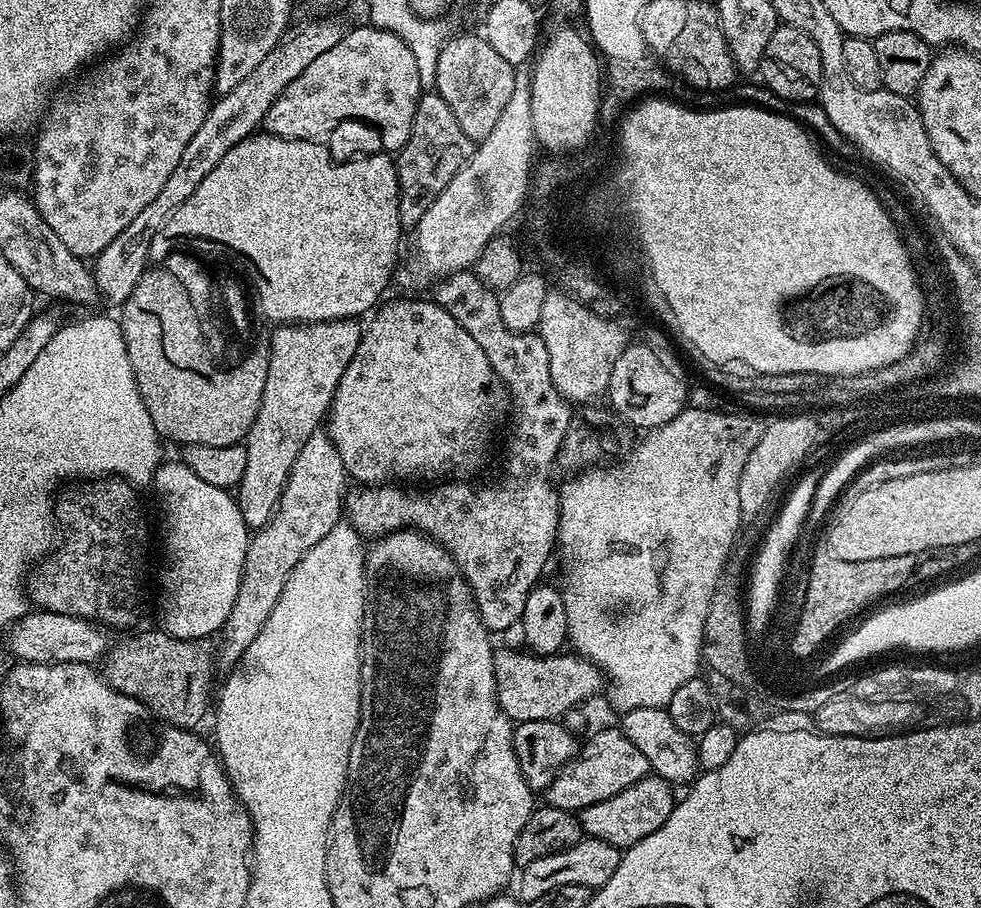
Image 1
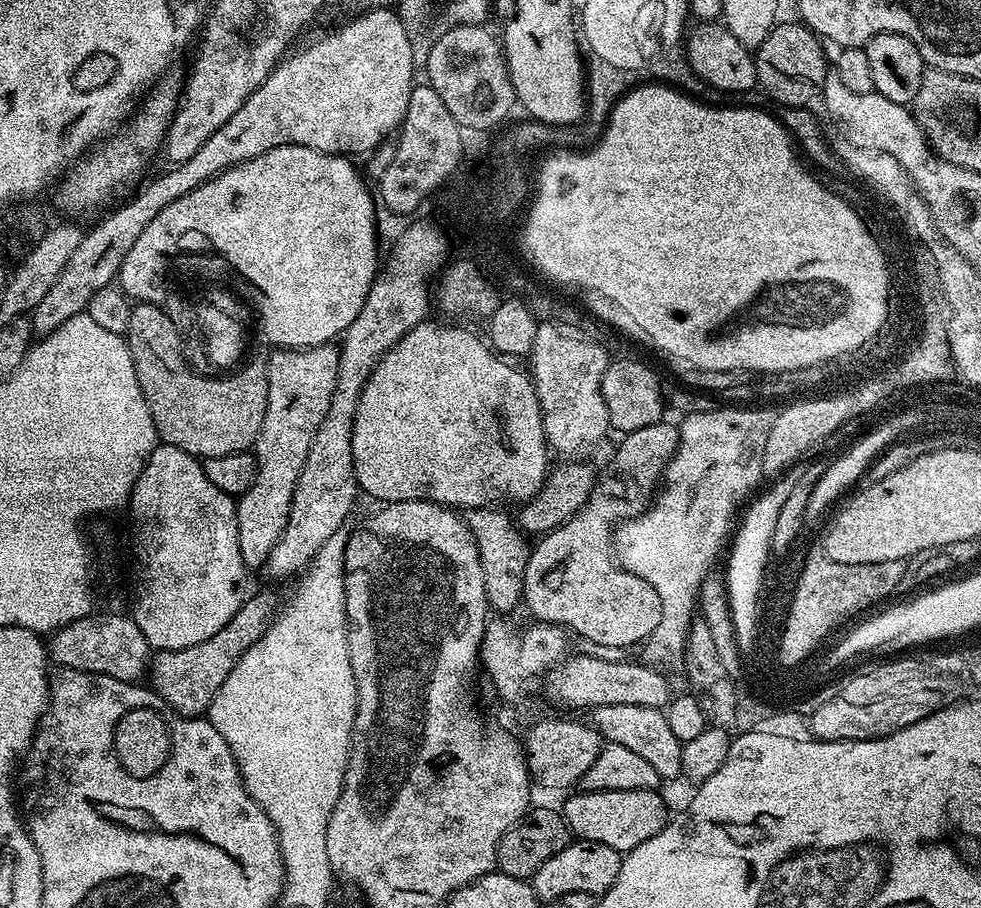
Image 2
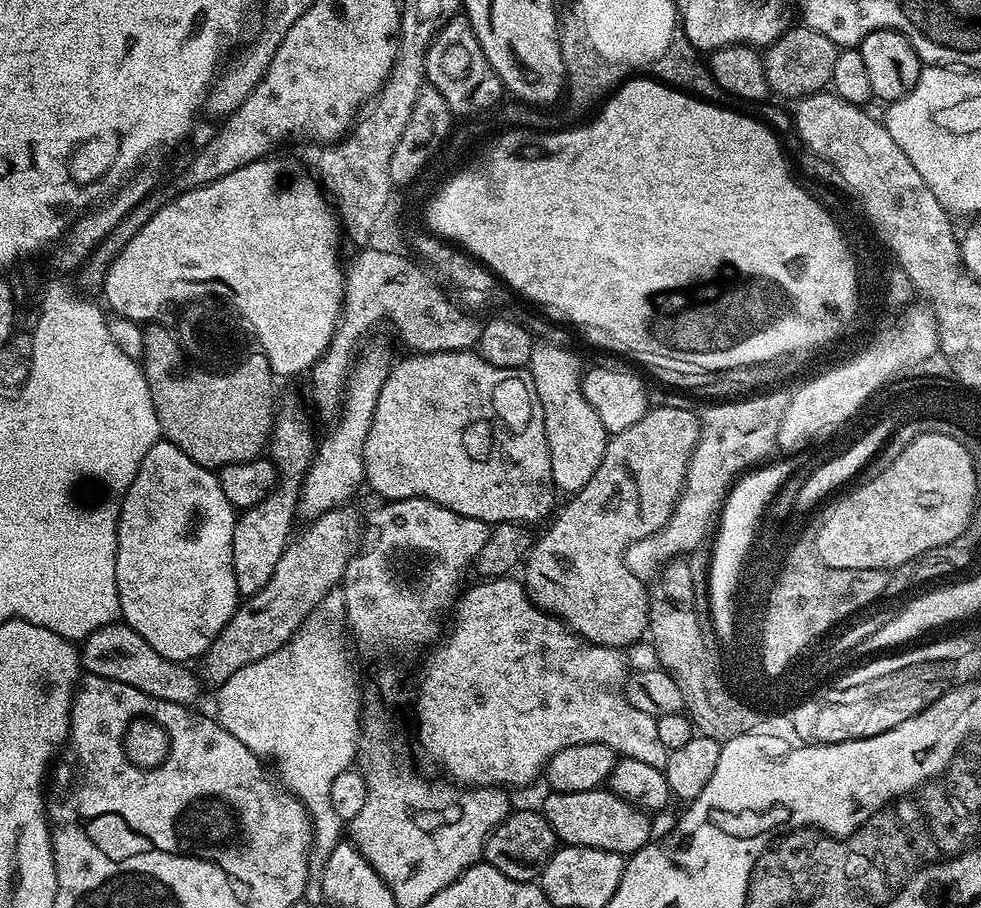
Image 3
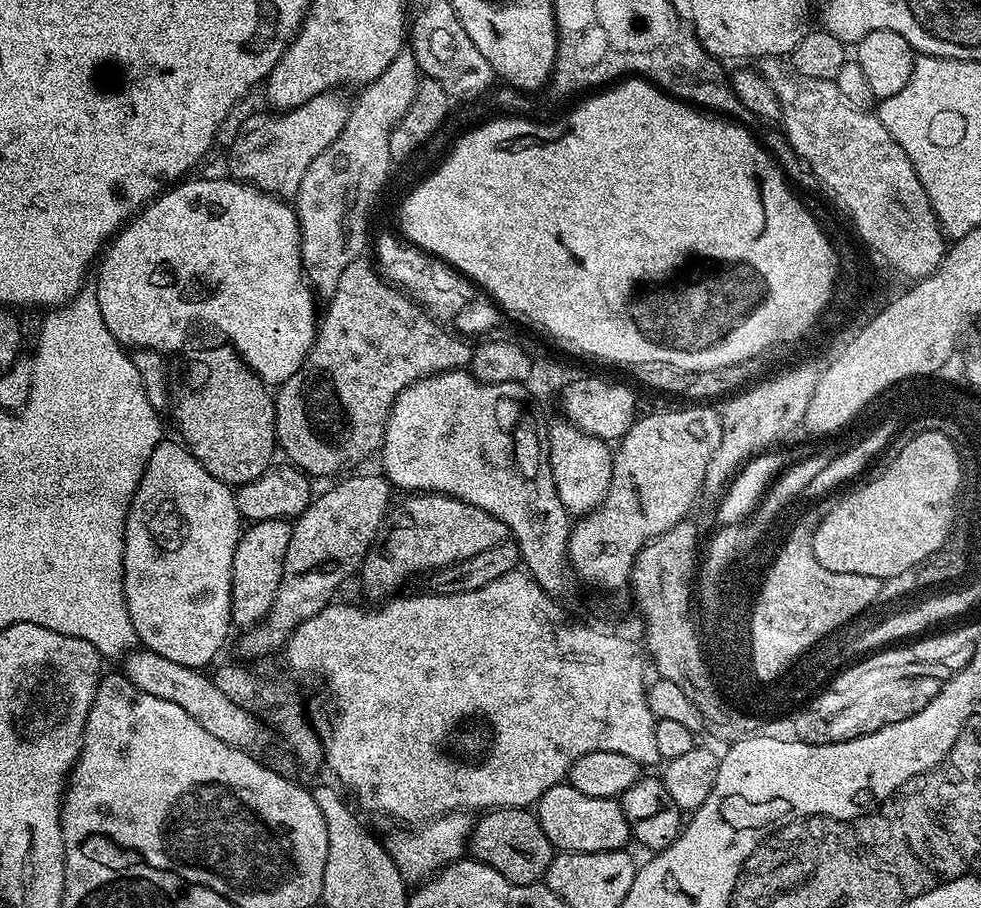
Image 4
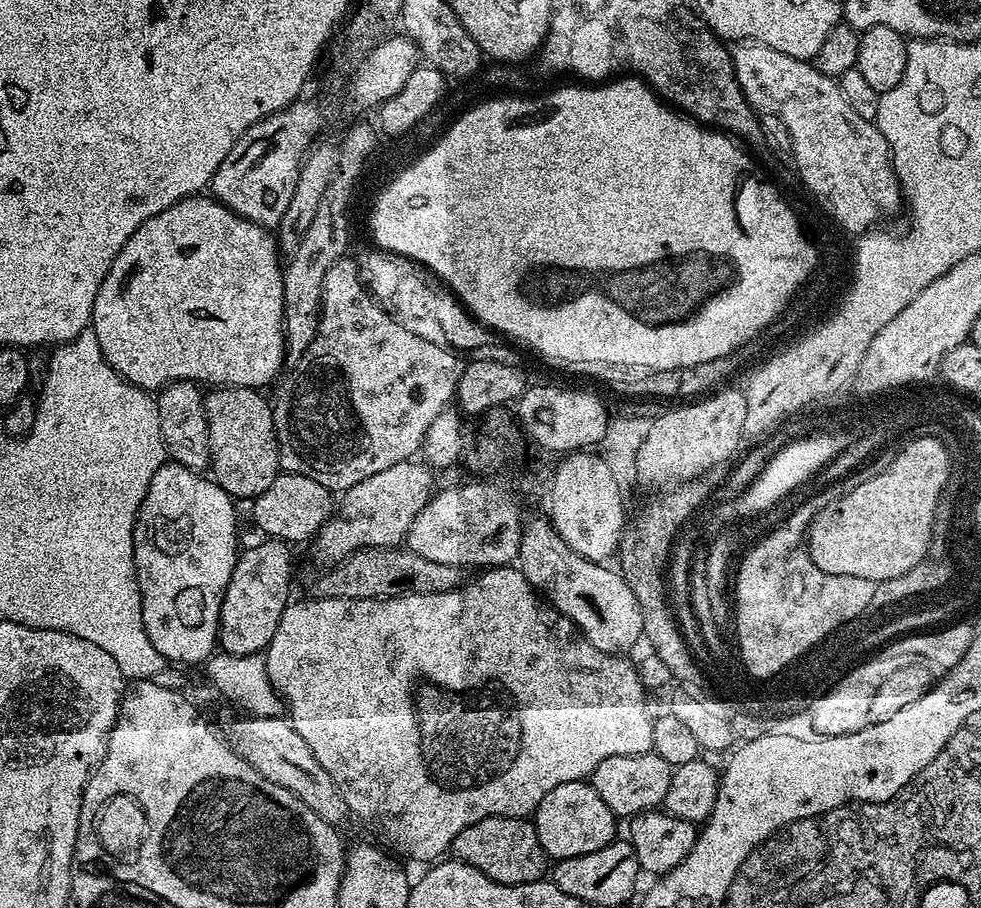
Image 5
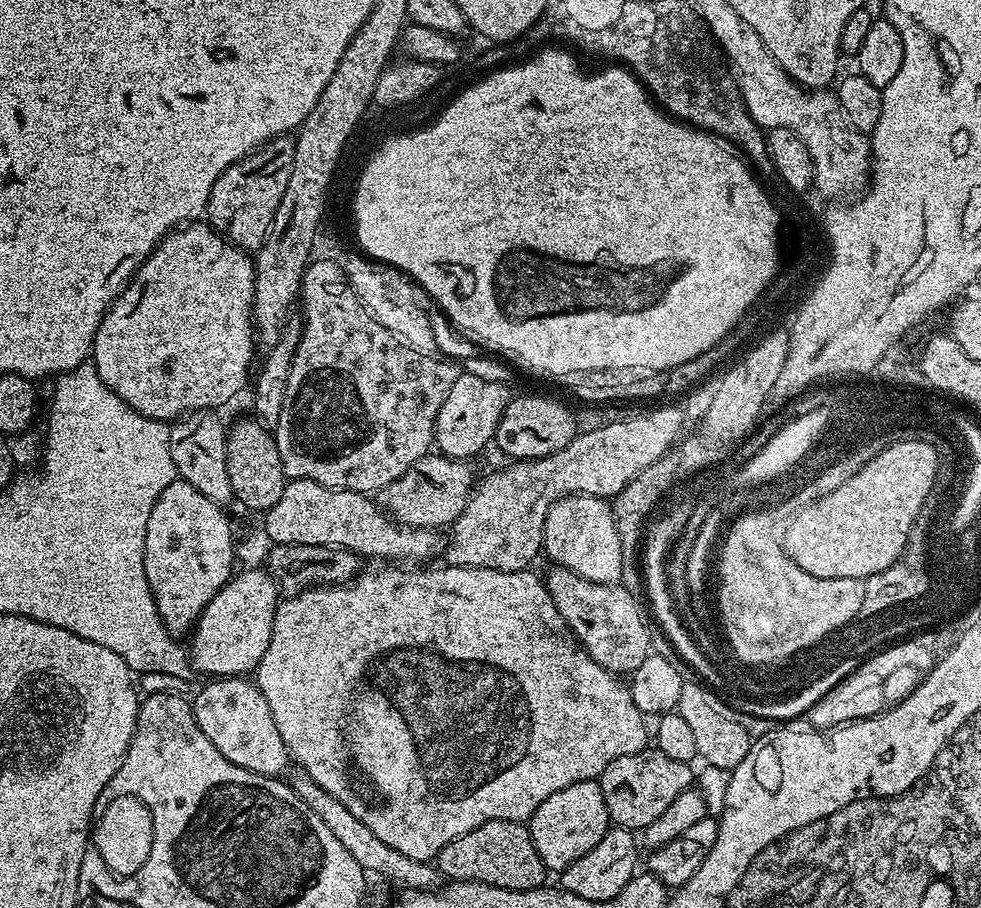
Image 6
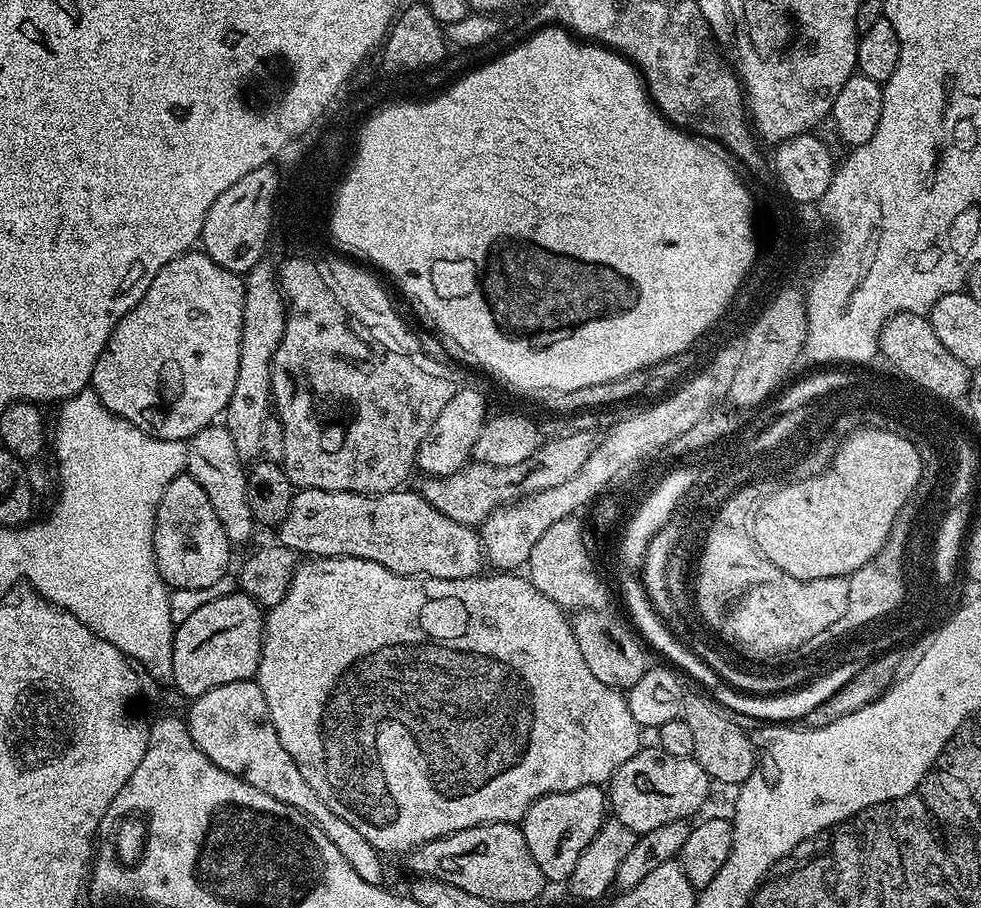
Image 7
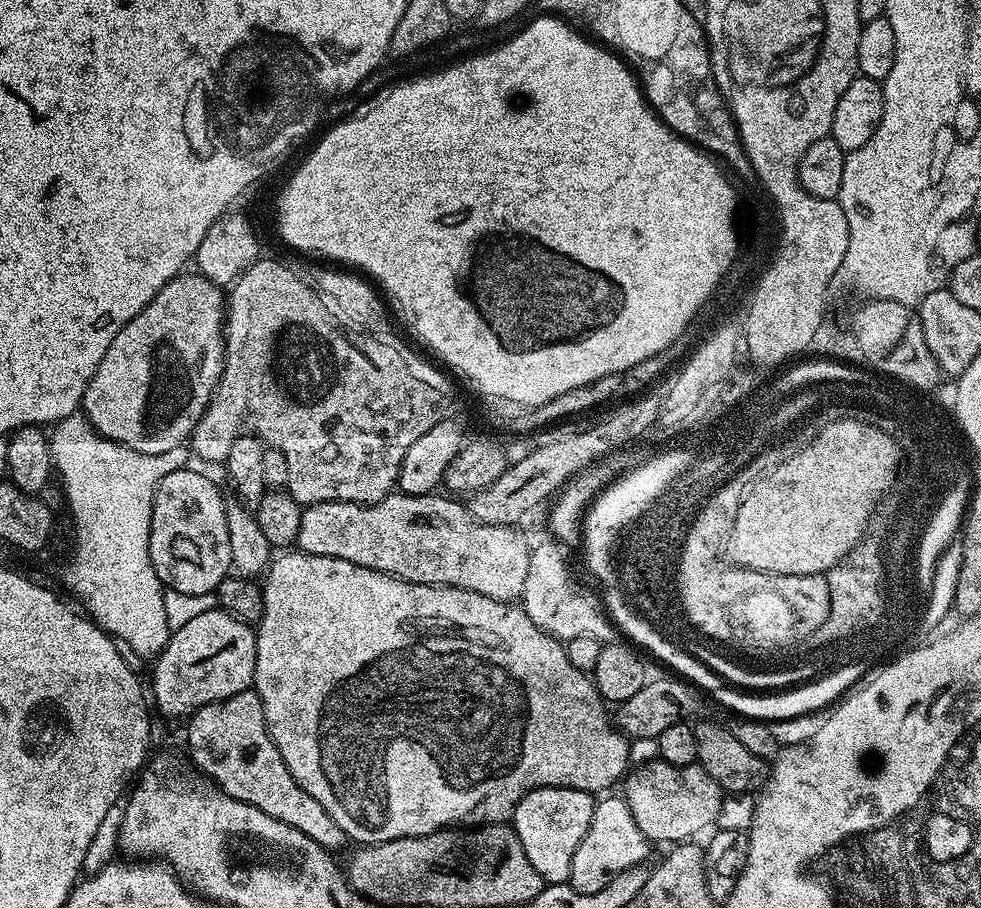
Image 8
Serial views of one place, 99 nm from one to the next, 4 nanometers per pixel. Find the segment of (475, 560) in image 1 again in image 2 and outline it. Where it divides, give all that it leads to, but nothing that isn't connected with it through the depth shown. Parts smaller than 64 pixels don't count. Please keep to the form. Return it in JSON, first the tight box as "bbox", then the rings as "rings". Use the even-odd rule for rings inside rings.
{"bbox":[466,508,530,614],"rings":[[[474,508],[467,513],[466,523],[480,547],[480,565],[486,586],[488,607],[496,614],[512,614],[521,607],[524,599],[524,575],[530,551],[530,540],[504,510],[491,508]]]}

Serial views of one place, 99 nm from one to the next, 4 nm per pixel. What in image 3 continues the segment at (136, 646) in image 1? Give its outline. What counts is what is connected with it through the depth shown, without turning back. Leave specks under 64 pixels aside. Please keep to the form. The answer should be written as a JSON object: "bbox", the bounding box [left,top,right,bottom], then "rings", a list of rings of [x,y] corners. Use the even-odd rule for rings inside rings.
{"bbox":[198,506,362,686],"rings":[[[352,506],[335,508],[323,512],[311,521],[312,524],[304,533],[297,535],[289,543],[288,549],[278,558],[278,566],[274,566],[274,578],[266,582],[266,586],[253,596],[247,597],[237,607],[236,613],[226,622],[226,626],[216,635],[216,640],[207,648],[198,661],[198,675],[205,685],[219,686],[225,684],[230,674],[242,670],[242,666],[250,666],[278,650],[292,639],[292,635],[301,628],[304,621],[323,605],[328,593],[343,581],[348,563],[358,551],[362,540],[362,516]]]}

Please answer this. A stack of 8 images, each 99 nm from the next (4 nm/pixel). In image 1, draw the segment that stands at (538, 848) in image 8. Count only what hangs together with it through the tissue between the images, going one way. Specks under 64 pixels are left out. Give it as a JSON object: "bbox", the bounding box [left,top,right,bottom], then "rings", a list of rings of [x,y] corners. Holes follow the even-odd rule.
{"bbox":[578,774,678,850],"rings":[[[649,774],[638,782],[626,786],[614,798],[606,798],[602,802],[594,802],[594,806],[586,806],[580,809],[578,819],[580,831],[585,837],[593,840],[601,840],[610,846],[621,850],[634,846],[646,838],[646,834],[654,834],[666,818],[676,809],[678,799],[673,785],[663,780],[661,776]]]}

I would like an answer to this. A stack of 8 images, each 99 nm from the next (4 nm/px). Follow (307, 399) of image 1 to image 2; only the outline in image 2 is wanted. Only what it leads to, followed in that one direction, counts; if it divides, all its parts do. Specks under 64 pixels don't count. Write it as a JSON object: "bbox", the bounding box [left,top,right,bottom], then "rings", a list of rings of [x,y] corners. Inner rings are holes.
{"bbox":[236,343,340,569],"rings":[[[335,343],[319,344],[317,348],[301,348],[299,350],[276,350],[271,353],[268,364],[268,401],[266,402],[266,418],[262,422],[260,437],[254,445],[256,457],[256,477],[250,486],[236,500],[236,517],[238,518],[238,550],[242,550],[242,562],[245,569],[263,569],[270,558],[270,550],[282,538],[282,530],[286,530],[286,522],[290,518],[294,490],[298,486],[298,478],[306,466],[306,458],[310,454],[310,446],[322,418],[326,418],[326,410],[330,410],[330,398],[334,394],[334,386],[338,382],[338,362],[340,349]]]}

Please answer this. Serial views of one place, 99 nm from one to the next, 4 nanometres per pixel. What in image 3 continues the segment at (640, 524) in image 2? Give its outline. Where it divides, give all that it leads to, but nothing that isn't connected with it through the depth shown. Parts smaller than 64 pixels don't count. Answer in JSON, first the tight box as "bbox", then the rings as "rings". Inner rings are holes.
{"bbox":[626,394,776,574],"rings":[[[757,394],[747,400],[712,402],[707,407],[702,412],[700,441],[688,465],[684,494],[676,504],[674,514],[661,532],[647,536],[628,548],[626,559],[634,573],[656,574],[668,561],[687,557],[687,552],[694,551],[707,538],[708,531],[713,531],[732,485],[743,473],[772,456],[776,435],[768,432],[768,400]]]}

